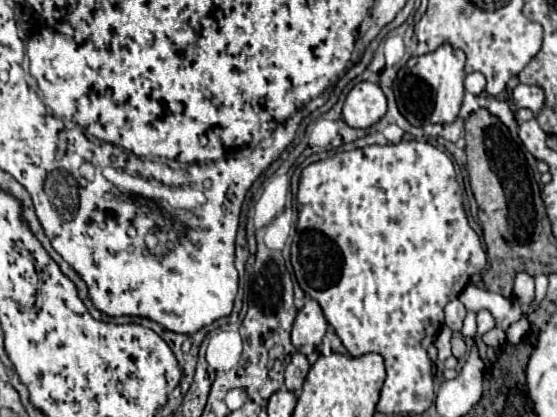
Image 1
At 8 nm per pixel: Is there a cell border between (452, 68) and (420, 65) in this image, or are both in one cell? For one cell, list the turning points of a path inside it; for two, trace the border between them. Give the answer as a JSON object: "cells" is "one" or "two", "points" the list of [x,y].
{"cells":"one","points":[[426,74]]}

